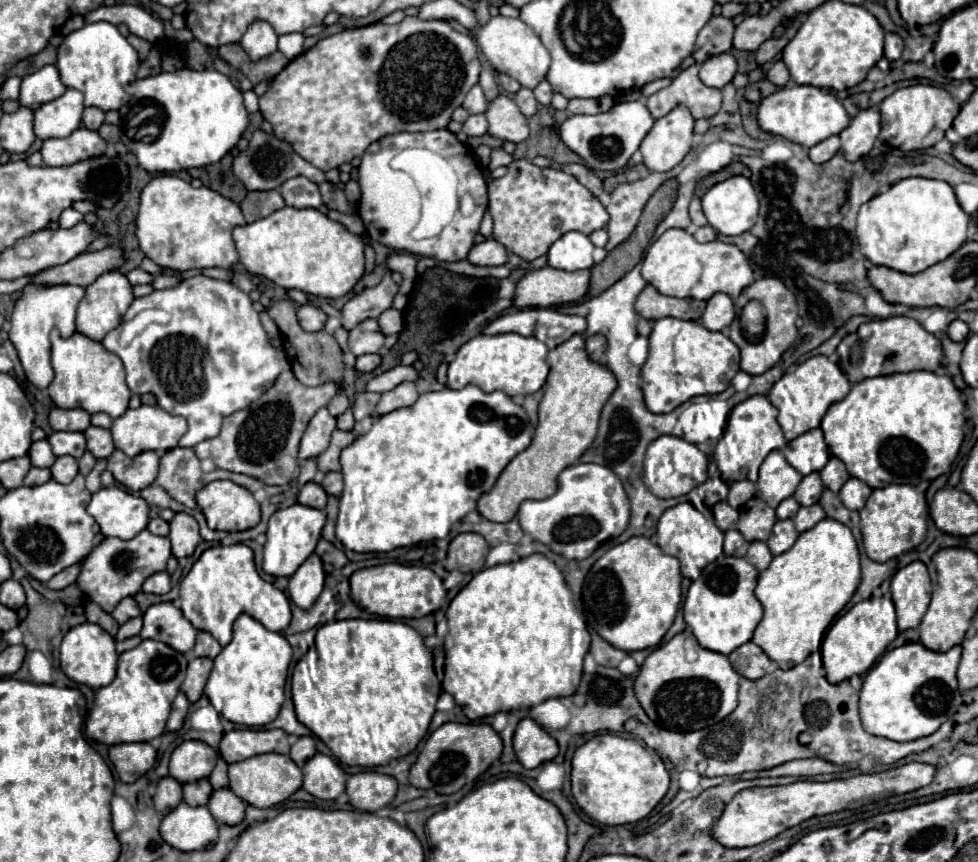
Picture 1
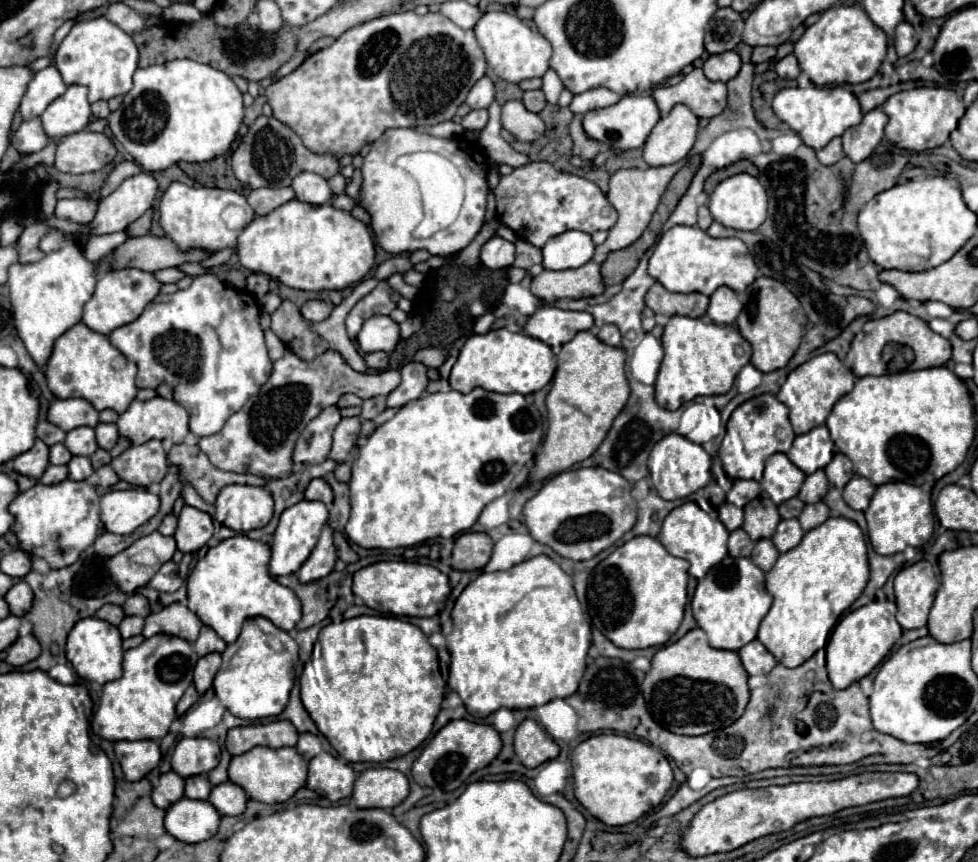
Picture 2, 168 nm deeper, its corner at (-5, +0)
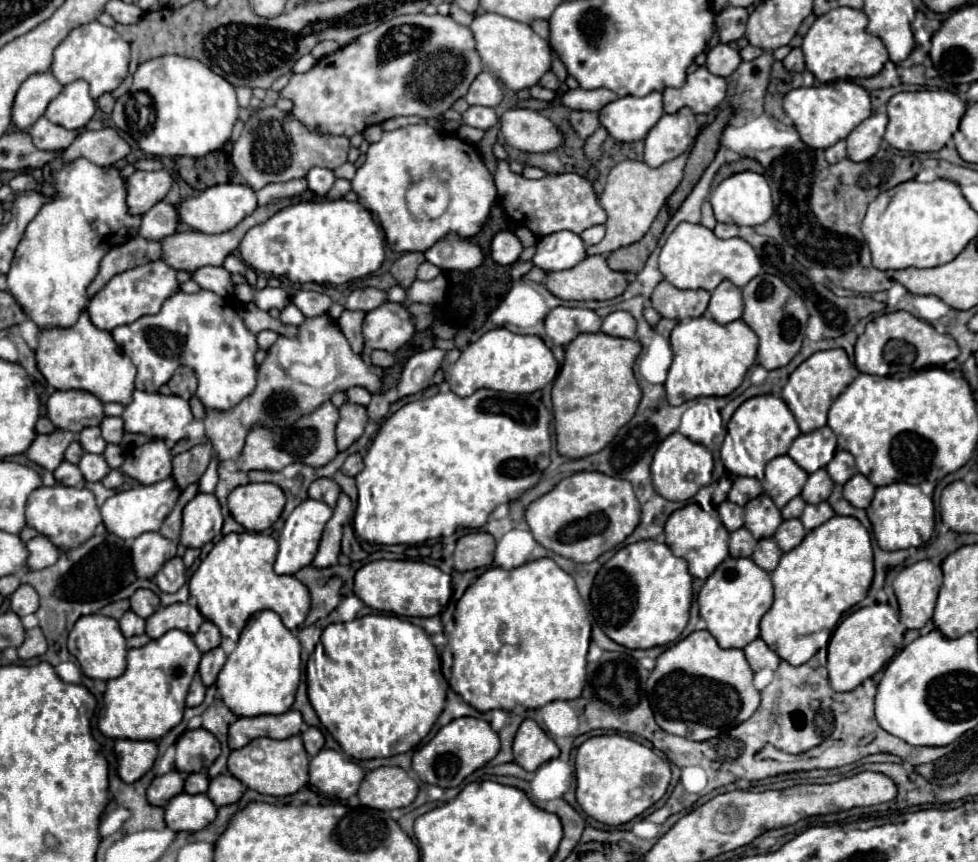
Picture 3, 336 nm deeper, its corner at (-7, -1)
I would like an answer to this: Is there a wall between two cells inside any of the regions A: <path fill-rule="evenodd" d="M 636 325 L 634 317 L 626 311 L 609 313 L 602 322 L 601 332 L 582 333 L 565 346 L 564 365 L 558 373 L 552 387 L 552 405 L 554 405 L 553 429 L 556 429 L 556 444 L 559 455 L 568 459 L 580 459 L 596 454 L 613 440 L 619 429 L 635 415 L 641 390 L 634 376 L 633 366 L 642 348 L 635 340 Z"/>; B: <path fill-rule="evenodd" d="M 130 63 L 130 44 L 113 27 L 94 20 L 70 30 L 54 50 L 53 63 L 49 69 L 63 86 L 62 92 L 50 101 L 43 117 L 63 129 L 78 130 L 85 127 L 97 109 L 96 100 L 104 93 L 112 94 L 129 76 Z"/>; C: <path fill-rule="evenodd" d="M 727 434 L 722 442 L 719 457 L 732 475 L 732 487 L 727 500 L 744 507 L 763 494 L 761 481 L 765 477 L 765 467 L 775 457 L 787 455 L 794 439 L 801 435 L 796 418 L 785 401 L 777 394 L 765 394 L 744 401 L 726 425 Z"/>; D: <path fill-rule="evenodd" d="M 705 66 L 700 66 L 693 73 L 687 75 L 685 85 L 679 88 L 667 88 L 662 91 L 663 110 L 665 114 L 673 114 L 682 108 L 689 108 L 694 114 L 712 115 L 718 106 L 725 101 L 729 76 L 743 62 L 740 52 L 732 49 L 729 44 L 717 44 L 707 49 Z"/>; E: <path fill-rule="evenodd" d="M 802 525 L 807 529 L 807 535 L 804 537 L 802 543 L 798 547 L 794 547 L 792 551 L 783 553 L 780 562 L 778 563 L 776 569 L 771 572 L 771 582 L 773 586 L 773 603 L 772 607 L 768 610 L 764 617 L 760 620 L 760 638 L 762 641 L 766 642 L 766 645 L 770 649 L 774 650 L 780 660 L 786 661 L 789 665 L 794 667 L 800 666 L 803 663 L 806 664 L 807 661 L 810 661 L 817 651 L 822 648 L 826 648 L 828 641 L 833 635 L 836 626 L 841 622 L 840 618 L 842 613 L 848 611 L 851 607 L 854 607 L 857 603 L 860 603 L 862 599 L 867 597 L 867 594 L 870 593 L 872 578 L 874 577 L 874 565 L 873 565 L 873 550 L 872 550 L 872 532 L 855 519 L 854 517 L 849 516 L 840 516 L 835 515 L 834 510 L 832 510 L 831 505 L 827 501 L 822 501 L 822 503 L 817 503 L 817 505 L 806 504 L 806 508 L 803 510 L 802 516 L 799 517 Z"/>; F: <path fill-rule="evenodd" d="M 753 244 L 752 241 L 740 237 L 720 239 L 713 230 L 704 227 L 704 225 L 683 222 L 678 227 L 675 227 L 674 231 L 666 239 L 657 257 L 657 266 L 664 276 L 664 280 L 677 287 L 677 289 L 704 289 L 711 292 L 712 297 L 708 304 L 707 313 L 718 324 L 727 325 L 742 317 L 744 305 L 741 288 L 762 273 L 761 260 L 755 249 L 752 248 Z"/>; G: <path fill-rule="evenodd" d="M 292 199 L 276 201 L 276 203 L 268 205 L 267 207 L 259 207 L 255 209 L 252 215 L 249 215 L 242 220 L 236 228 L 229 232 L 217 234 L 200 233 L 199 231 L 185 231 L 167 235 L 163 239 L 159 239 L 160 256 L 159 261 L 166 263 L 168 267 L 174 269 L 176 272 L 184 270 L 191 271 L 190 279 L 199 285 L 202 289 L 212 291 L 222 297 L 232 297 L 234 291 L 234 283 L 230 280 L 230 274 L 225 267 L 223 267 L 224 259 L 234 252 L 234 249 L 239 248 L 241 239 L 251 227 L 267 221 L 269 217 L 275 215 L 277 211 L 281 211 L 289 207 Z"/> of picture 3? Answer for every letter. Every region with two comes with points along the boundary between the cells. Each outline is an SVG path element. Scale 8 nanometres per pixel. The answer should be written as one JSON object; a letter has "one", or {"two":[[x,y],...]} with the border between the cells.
{"A":{"two":[[600,332],[617,336],[634,339]]},"B":{"two":[[63,86],[74,80],[82,79],[88,86],[88,93],[95,100]]},"C":{"two":[[732,477],[735,475],[752,476],[760,482]]},"D":{"two":[[705,65],[713,74],[727,79]]},"E":{"two":[[834,513],[828,520],[807,532]]},"F":{"two":[[740,288],[731,281],[724,279],[710,291]]},"G":{"two":[[221,266],[205,265],[191,271]]}}

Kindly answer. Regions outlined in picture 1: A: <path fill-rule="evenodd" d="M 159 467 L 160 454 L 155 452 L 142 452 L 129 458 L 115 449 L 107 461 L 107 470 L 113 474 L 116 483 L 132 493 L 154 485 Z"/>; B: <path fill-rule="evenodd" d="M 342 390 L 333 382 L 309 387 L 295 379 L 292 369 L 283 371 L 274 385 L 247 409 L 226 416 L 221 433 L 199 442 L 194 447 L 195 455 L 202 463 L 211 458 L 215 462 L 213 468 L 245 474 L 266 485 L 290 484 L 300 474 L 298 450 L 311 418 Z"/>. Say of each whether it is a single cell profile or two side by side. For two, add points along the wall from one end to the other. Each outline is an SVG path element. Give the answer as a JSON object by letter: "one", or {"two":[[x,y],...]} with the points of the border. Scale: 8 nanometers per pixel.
{"A":"one","B":"one"}

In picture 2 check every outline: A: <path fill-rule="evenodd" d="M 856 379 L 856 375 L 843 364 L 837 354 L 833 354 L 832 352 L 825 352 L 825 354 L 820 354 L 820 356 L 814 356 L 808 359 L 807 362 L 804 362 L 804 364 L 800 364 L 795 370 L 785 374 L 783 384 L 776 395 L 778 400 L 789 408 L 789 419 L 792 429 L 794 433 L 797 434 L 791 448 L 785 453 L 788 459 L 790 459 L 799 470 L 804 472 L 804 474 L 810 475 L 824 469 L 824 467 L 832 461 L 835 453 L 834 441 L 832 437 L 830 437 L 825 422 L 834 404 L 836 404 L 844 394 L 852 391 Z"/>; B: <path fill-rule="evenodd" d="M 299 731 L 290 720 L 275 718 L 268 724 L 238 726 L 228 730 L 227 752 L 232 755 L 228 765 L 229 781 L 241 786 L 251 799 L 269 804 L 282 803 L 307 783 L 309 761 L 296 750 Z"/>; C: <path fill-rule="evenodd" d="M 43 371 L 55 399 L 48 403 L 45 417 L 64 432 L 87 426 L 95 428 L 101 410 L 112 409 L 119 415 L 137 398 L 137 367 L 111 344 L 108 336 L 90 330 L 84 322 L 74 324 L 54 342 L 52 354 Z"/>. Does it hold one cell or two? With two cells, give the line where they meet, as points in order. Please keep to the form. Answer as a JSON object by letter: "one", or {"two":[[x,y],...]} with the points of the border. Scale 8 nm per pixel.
{"A":{"two":[[824,424],[816,425],[808,431],[797,435]]},"B":{"two":[[294,747],[290,745],[282,747],[254,746],[232,757]]},"C":{"two":[[55,397],[83,397],[98,413]]}}

